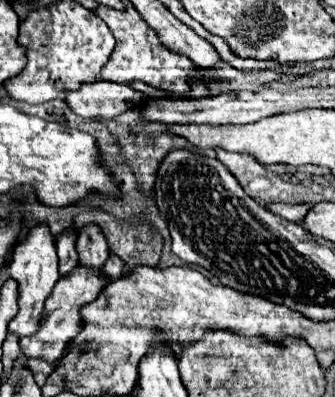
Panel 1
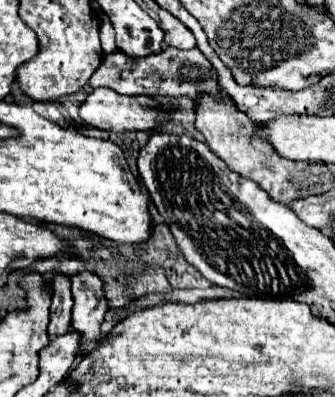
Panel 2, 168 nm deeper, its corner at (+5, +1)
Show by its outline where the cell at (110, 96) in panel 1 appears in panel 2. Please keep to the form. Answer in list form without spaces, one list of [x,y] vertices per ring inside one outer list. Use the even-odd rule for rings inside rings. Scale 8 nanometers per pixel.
[[[93,88],[85,102],[79,104],[79,116],[95,128],[103,128],[109,132],[137,132],[137,130],[151,130],[161,126],[163,116],[157,116],[155,109],[147,106],[157,106],[157,102],[149,96],[125,96],[109,88]]]

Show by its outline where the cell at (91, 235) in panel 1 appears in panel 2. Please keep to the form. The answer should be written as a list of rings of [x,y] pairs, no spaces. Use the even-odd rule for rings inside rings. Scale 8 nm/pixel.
[[[79,272],[71,278],[73,284],[73,328],[83,334],[77,356],[91,352],[101,340],[101,322],[107,312],[107,298],[103,292],[103,280],[95,272]]]

